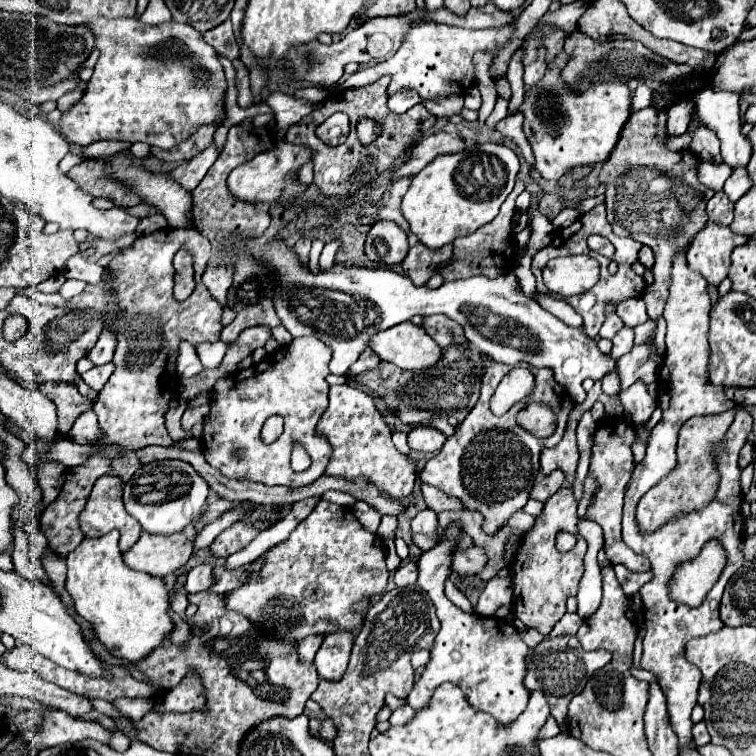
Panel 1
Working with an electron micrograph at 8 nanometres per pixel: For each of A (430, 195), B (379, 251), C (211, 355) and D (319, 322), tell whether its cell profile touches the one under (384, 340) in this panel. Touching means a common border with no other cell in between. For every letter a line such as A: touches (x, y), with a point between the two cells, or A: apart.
A: apart
B: apart
C: apart
D: touches (386, 328)

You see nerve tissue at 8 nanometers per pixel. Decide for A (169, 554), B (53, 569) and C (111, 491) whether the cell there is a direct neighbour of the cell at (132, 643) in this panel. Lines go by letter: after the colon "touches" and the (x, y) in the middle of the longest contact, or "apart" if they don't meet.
A: touches (138, 571)
B: touches (64, 582)
C: touches (105, 534)

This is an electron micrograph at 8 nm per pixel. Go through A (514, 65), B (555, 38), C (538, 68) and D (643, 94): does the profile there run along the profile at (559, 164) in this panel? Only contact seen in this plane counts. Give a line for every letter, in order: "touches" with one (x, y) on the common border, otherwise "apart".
A: touches (522, 102)
B: touches (555, 55)
C: touches (541, 78)
D: touches (630, 102)

